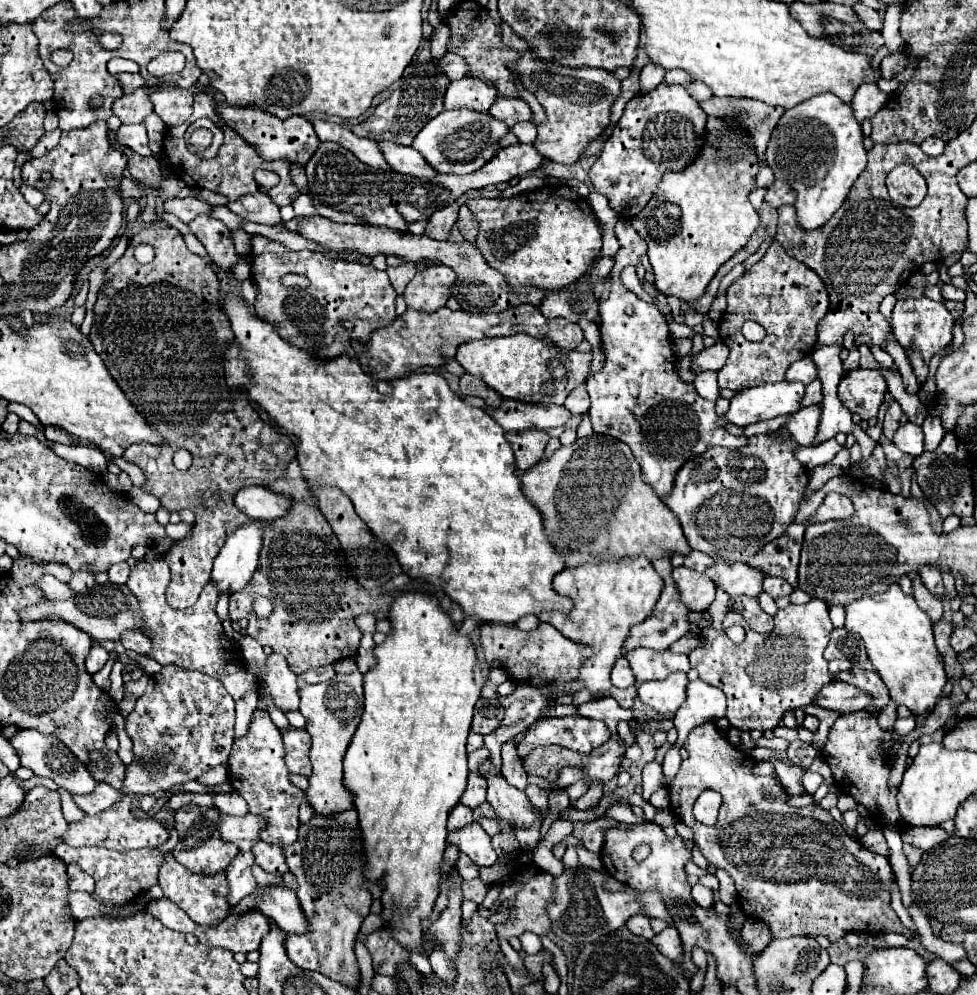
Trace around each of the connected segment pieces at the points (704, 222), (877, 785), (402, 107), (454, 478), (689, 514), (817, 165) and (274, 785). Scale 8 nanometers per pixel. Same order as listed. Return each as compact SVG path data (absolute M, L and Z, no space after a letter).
M707 116L707 142L703 144L703 154L699 154L699 158L695 158L695 162L691 166L687 166L687 170L681 170L681 172L665 172L663 174L663 180L659 182L659 190L657 194L653 194L651 202L647 202L647 206L631 220L635 230L643 236L643 240L647 242L647 256L649 256L649 262L653 266L653 272L655 272L655 284L657 288L663 292L663 294L671 294L671 296L677 296L679 300L683 302L695 302L699 300L699 296L705 292L707 284L711 282L711 278L715 276L715 272L733 256L737 254L741 248L745 248L745 244L749 242L751 234L757 230L759 226L759 214L757 210L751 206L749 202L749 194L757 188L757 182L755 182L755 176L759 172L759 160L757 160L757 154L755 154L755 148L751 146L751 136L743 130L743 126L739 124L731 124L729 118L715 118L715 116Z
M863 709L853 714L839 716L833 728L829 730L829 738L823 746L823 756L835 776L837 786L845 788L847 794L851 794L859 804L863 804L871 812L871 818L875 818L877 814L877 822L881 824L901 824L901 816L895 800L897 790L889 790L887 786L889 772L891 772L889 760L879 754L881 738L885 732L879 728L877 718L873 715L875 713Z
M429 60L425 64L409 64L403 72L401 86L393 90L389 100L379 104L373 110L373 116L365 120L365 124L359 124L353 128L357 136L371 138L377 142L395 142L401 146L411 146L415 140L415 134L439 112L443 112L443 96L447 90L449 80L435 70L435 60Z
M229 294L229 296L225 296L225 300L221 300L221 306L223 306L223 312L227 314L233 334L235 334L235 342L231 346L227 346L227 386L231 386L231 390L239 390L239 392L245 390L247 400L251 404L255 404L255 410L261 414L265 410L265 414L275 422L275 426L279 426L279 432L293 438L293 442L297 446L297 460L299 460L299 466L303 468L303 476L309 486L325 486L327 484L327 486L339 488L353 502L357 514L369 526L369 530L379 540L387 542L387 546L391 546L391 550L397 554L397 560L401 562L401 568L405 574L409 574L411 578L423 578L429 584L443 588L443 592L447 596L451 596L457 604L463 606L467 620L459 629L462 635L470 634L478 625L477 620L515 624L519 618L523 618L527 614L539 616L541 612L553 612L553 610L569 612L571 610L571 600L557 594L551 588L553 576L565 568L565 562L553 552L551 544L547 542L547 534L545 534L543 518L541 518L539 510L535 510L535 506L521 492L521 478L515 474L515 456L513 456L509 442L503 436L503 428L485 410L467 406L449 388L445 378L439 374L411 374L407 378L397 378L397 380L379 380L371 374L365 374L363 368L359 366L359 362L351 360L345 354L339 358L333 358L331 362L319 362L313 354L307 354L305 350L291 346L289 342L279 338L277 330L269 322L263 322L257 314L249 314L251 306L245 304L245 300L241 296Z
M769 434L751 436L747 446L739 450L727 448L709 448L701 456L685 462L675 474L673 492L663 498L663 502L675 512L681 520L685 538L693 550L705 552L711 558L723 558L729 562L747 562L755 556L765 544L785 534L787 526L795 522L801 496L807 488L807 472L793 456L793 448L797 442L779 442L771 440Z
M819 94L785 110L771 134L765 160L775 178L787 182L797 192L797 226L807 230L823 226L841 208L853 182L867 166L863 132L851 104L841 102L835 94Z
M257 708L249 722L247 734L243 738L235 738L235 746L227 762L231 788L245 798L251 814L261 814L269 820L267 828L261 830L261 840L279 844L281 848L295 842L299 828L299 806L305 800L305 792L289 782L289 770L283 756L285 748L279 728L271 722L269 714L263 714L263 710Z

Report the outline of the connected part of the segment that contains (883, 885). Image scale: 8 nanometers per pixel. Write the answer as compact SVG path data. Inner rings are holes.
M705 722L691 730L683 744L689 758L681 762L679 774L669 782L671 810L695 832L695 842L699 844L707 862L715 868L727 870L739 892L741 910L755 920L761 920L773 934L773 938L789 936L825 936L829 942L837 942L847 932L863 934L883 934L899 932L907 938L913 934L901 924L893 908L889 906L891 888L891 864L881 854L867 850L861 842L847 836L843 826L833 820L833 816L821 806L793 808L787 804L787 792L781 788L777 776L755 776L751 772L755 760L743 754L739 748L731 746L715 728L715 724ZM703 790L715 790L723 796L719 810L719 820L715 826L699 824L691 810L693 802Z

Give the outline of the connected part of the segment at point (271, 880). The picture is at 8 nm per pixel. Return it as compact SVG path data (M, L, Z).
M254 864L252 866L252 872L254 874L254 878L258 885L266 886L266 885L283 885L282 877L278 877L272 874L265 872L259 865Z

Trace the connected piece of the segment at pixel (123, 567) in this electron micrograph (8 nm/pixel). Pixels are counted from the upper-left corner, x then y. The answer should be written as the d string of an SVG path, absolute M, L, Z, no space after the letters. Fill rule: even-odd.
M127 562L115 564L115 566L111 566L111 568L107 570L107 574L109 574L109 580L111 580L113 584L125 584L127 578L129 578L129 564L127 564Z

